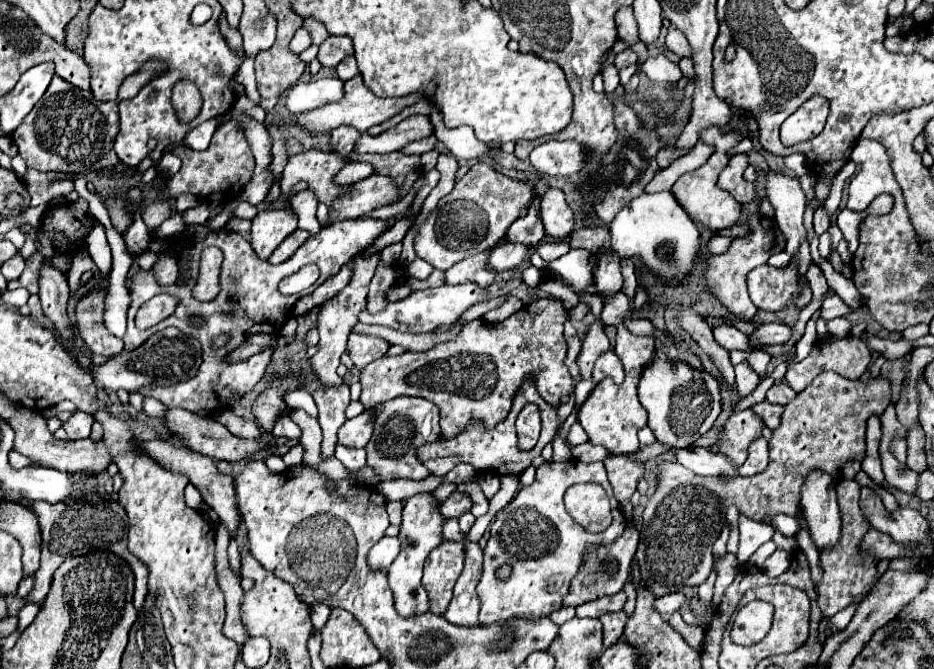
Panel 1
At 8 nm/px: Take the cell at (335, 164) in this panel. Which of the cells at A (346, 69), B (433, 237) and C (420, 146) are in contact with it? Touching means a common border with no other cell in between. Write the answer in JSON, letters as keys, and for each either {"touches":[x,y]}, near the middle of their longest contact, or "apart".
{"A":"apart","B":"apart","C":"apart"}

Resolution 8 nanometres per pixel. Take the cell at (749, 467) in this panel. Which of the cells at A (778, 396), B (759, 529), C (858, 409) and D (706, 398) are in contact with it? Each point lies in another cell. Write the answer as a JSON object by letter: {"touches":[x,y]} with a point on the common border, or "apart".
{"A":"apart","B":"apart","C":{"touches":[765,466]},"D":"apart"}

